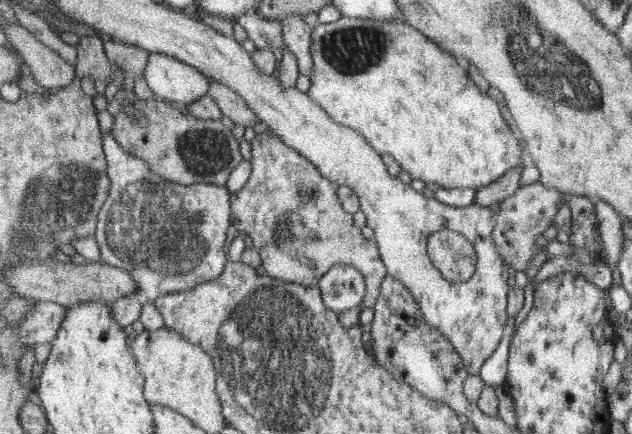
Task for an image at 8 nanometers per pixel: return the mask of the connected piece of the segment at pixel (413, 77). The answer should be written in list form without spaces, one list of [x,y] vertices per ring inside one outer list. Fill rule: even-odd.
[[[342,16],[338,21],[331,23],[317,23],[311,34],[311,53],[313,53],[313,74],[310,76],[311,88],[307,92],[309,96],[317,101],[333,120],[364,135],[367,142],[380,155],[386,153],[395,158],[411,178],[422,180],[426,184],[438,184],[446,189],[471,188],[477,191],[504,177],[509,170],[523,168],[523,158],[521,158],[523,156],[523,140],[516,130],[509,128],[509,124],[501,112],[503,108],[499,107],[499,104],[489,94],[477,88],[477,84],[467,74],[466,66],[460,63],[457,56],[443,49],[435,40],[430,39],[405,20],[377,21]]]

